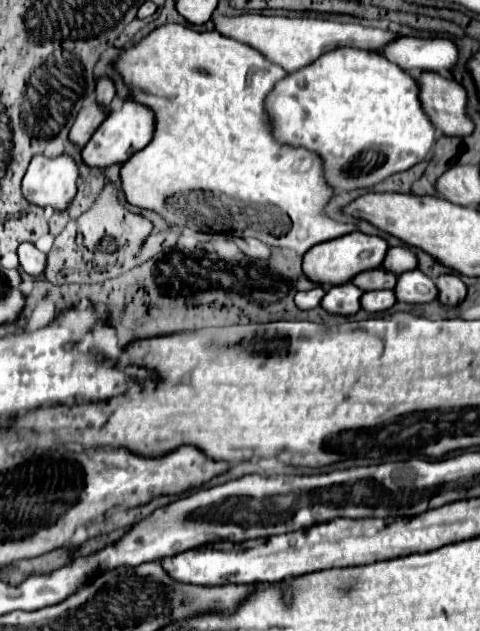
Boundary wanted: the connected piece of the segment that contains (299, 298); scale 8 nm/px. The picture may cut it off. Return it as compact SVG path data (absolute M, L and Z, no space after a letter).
M315 287L315 289L311 289L311 291L299 291L299 293L295 295L295 305L297 305L301 311L315 309L315 307L321 303L323 295L325 295L325 291L323 291L321 287Z

